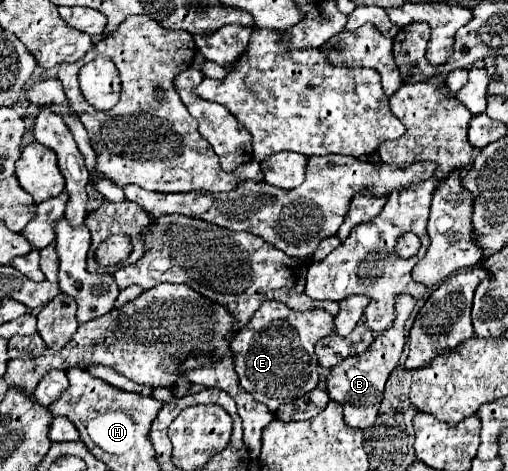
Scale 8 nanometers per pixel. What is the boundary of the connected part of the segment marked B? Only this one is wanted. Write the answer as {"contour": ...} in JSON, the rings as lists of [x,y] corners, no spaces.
{"contour":[[[399,295],[397,297],[397,307],[395,307],[397,309],[397,319],[395,319],[393,327],[383,331],[379,337],[375,337],[373,345],[365,353],[355,355],[355,357],[347,357],[341,365],[331,369],[329,379],[327,379],[327,393],[331,395],[333,401],[343,405],[343,409],[345,409],[345,423],[349,427],[365,429],[365,427],[375,423],[375,417],[379,413],[379,405],[381,405],[381,399],[383,399],[385,381],[389,379],[389,375],[399,365],[401,353],[403,353],[403,347],[405,347],[403,327],[405,327],[405,321],[411,315],[415,303],[417,301],[413,297]]]}

